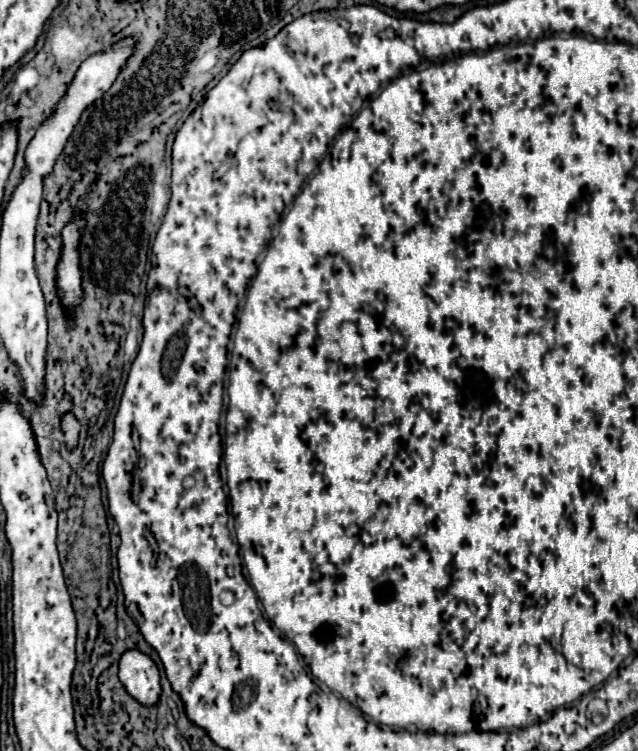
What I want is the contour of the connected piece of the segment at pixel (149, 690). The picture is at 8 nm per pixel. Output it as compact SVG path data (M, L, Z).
M126 650L120 656L118 678L126 692L142 706L154 706L162 694L158 666L148 654L140 650Z

